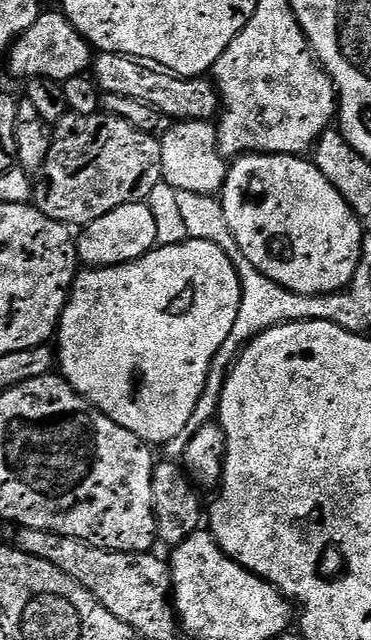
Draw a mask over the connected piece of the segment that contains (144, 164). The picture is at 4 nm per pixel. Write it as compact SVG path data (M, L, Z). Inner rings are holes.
M68 111L67 116L54 125L49 158L43 163L43 171L38 173L33 188L33 203L57 222L68 226L86 226L117 210L117 206L146 201L147 195L163 183L161 143L152 133L134 128L129 122L110 114L86 116Z

